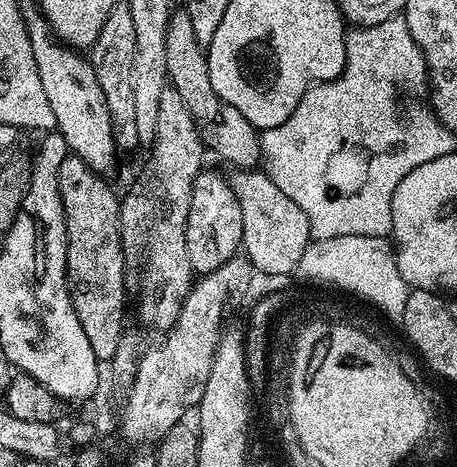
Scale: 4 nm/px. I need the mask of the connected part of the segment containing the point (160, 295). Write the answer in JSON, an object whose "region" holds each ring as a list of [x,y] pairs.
{"region":[[[167,86],[161,93],[161,106],[157,112],[157,129],[155,130],[155,152],[151,155],[151,164],[135,179],[135,184],[119,201],[119,232],[123,238],[123,250],[135,255],[143,255],[143,272],[139,275],[139,319],[147,327],[172,327],[181,311],[185,297],[191,291],[193,272],[189,265],[189,249],[185,249],[185,225],[189,217],[189,201],[193,197],[193,181],[204,170],[203,155],[205,148],[189,113],[181,93]]]}

